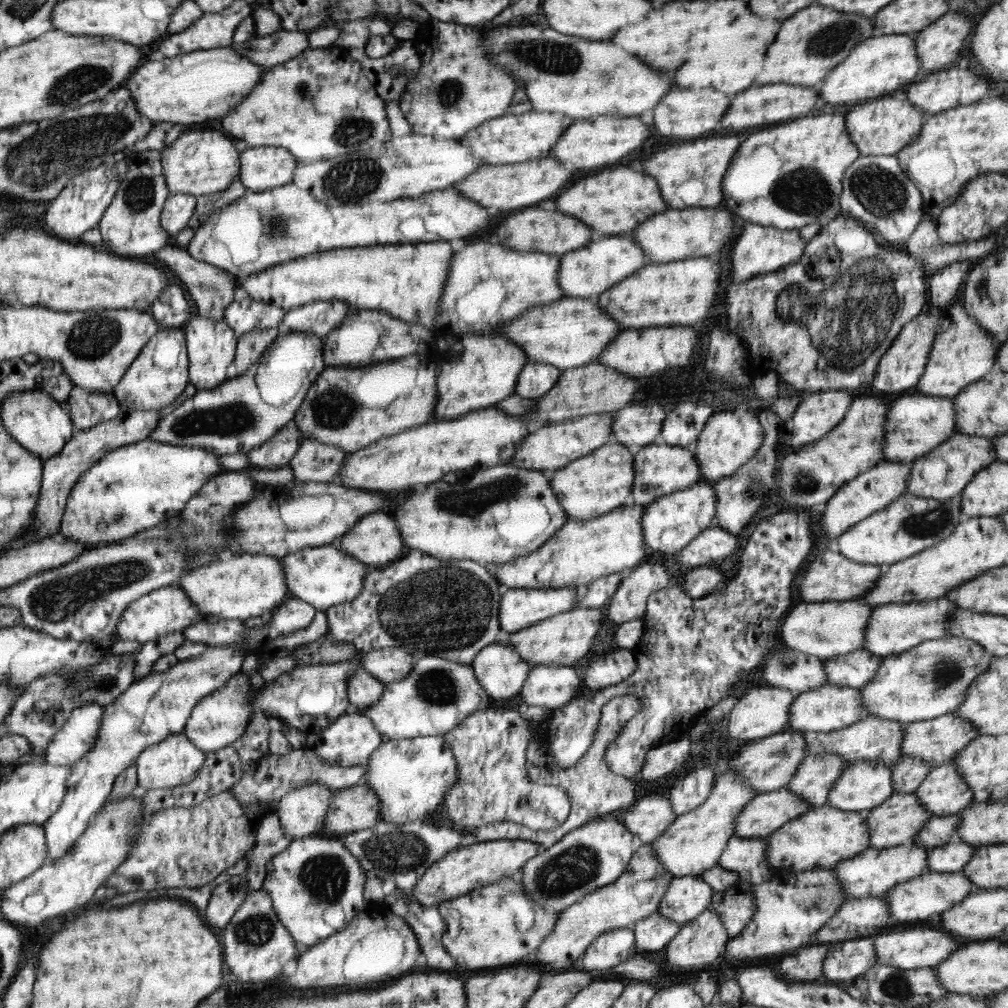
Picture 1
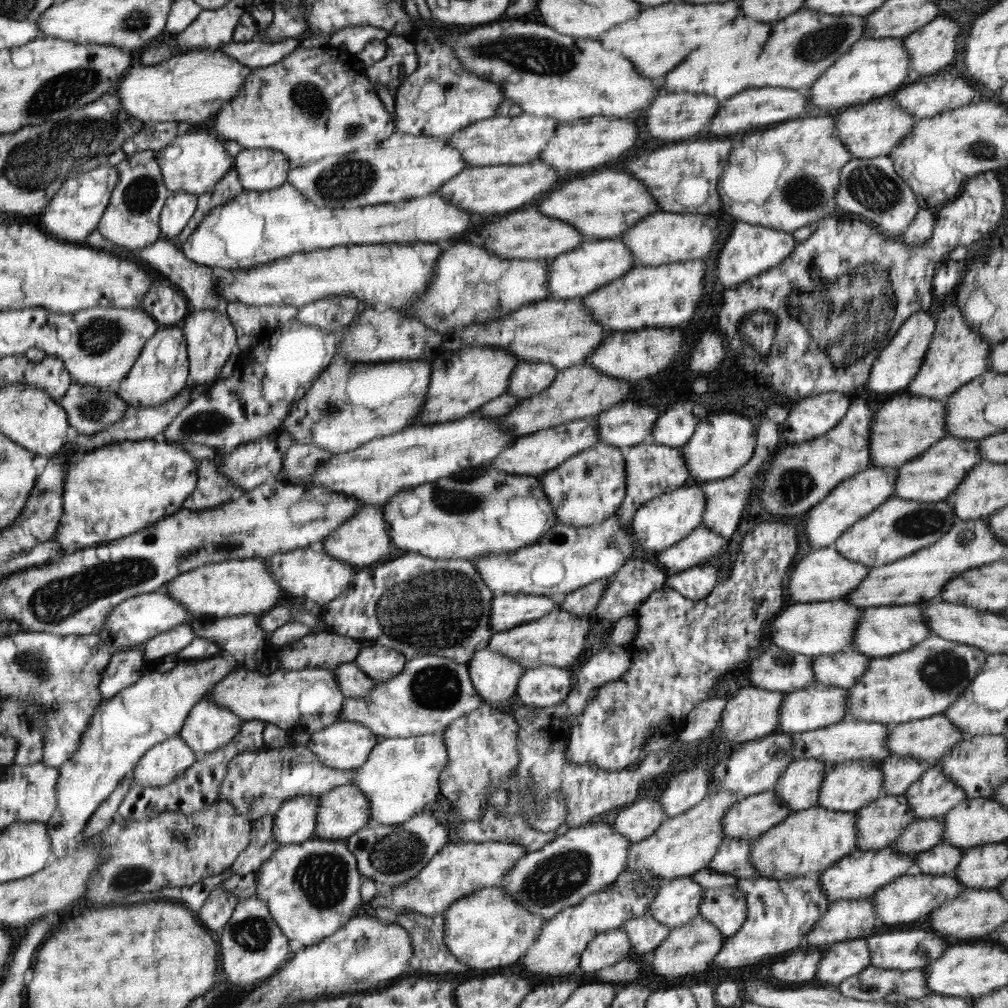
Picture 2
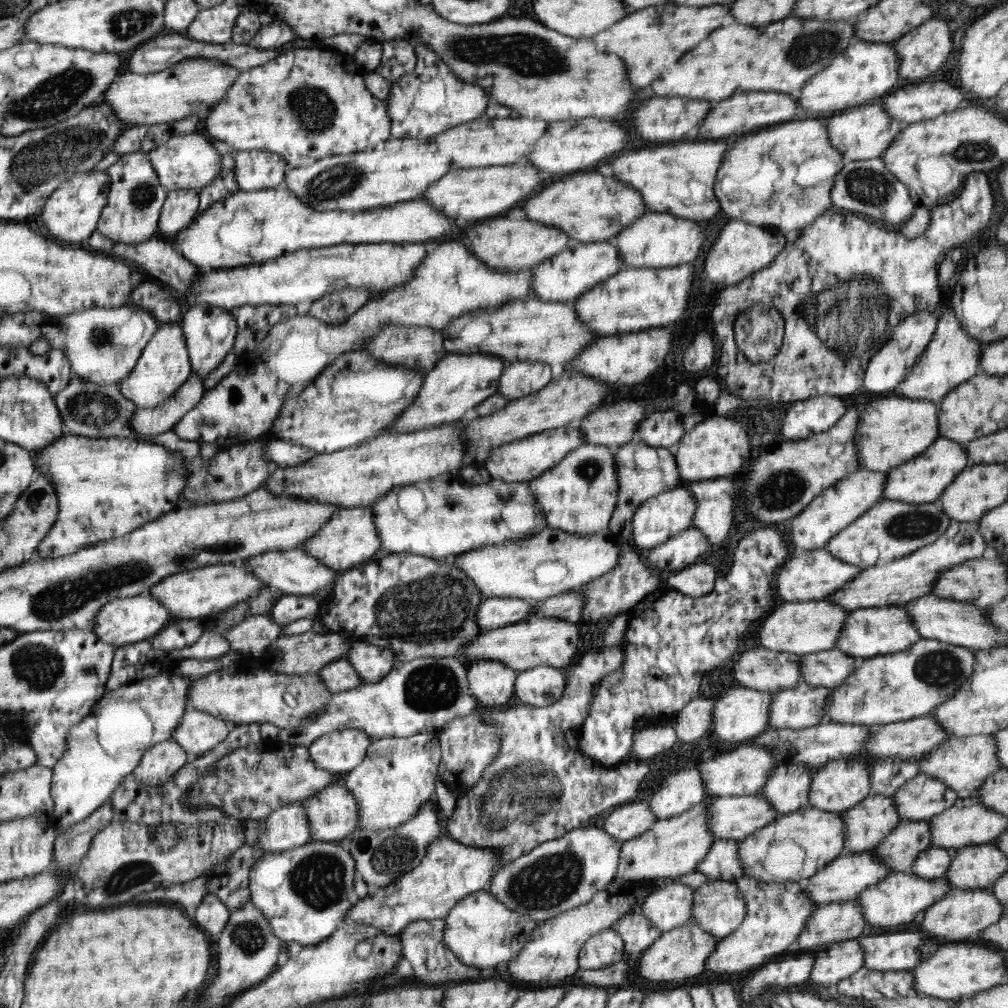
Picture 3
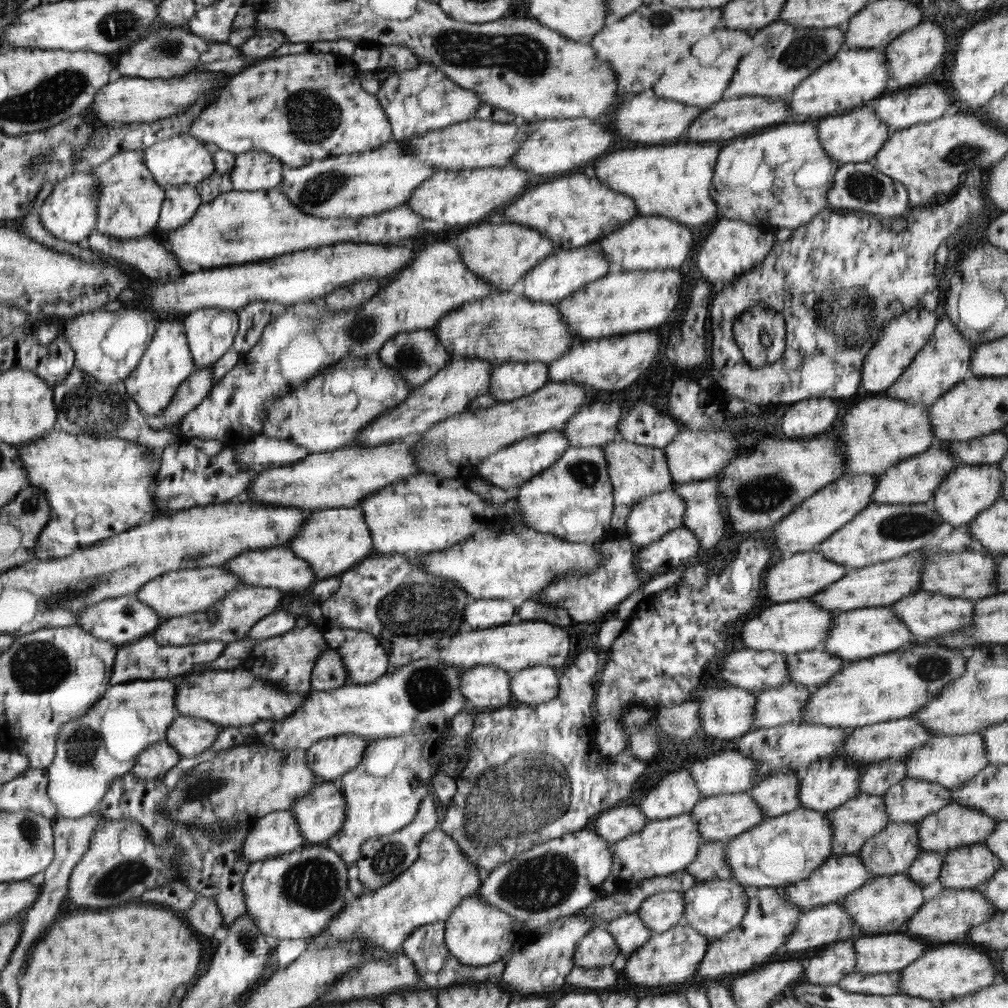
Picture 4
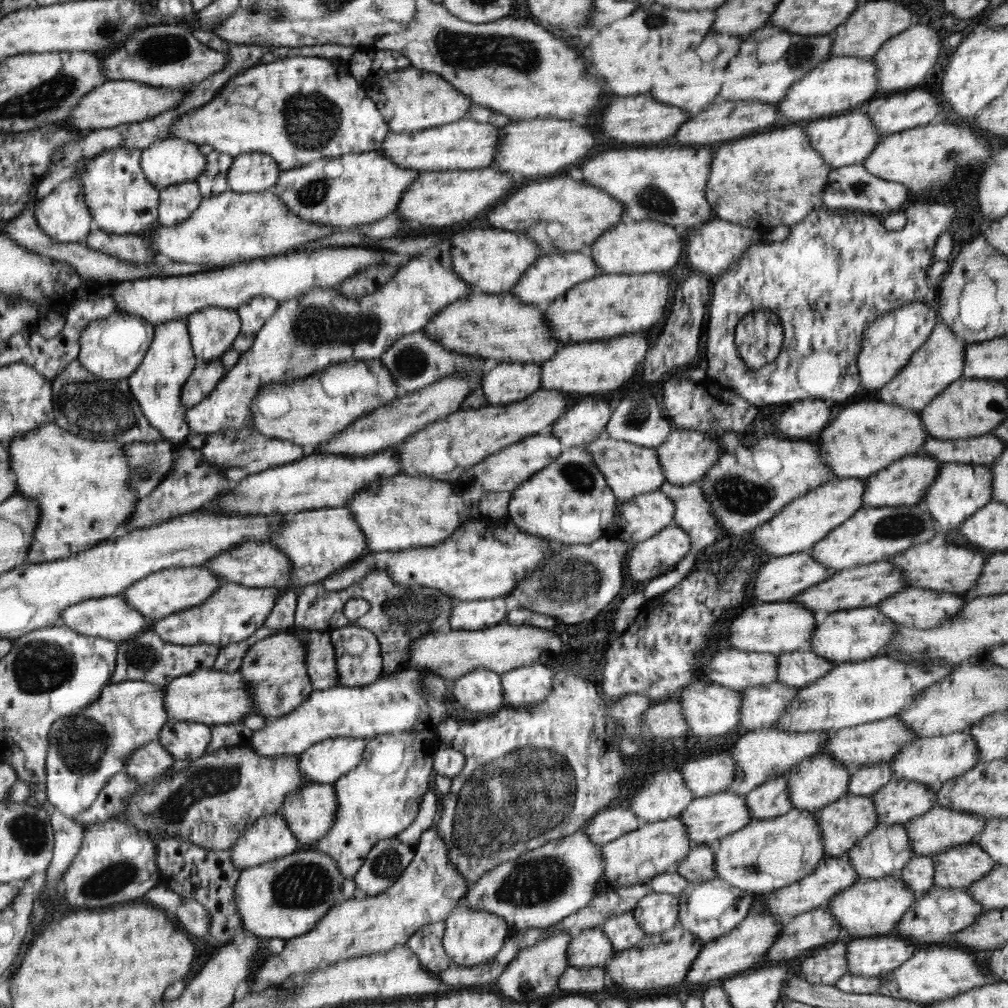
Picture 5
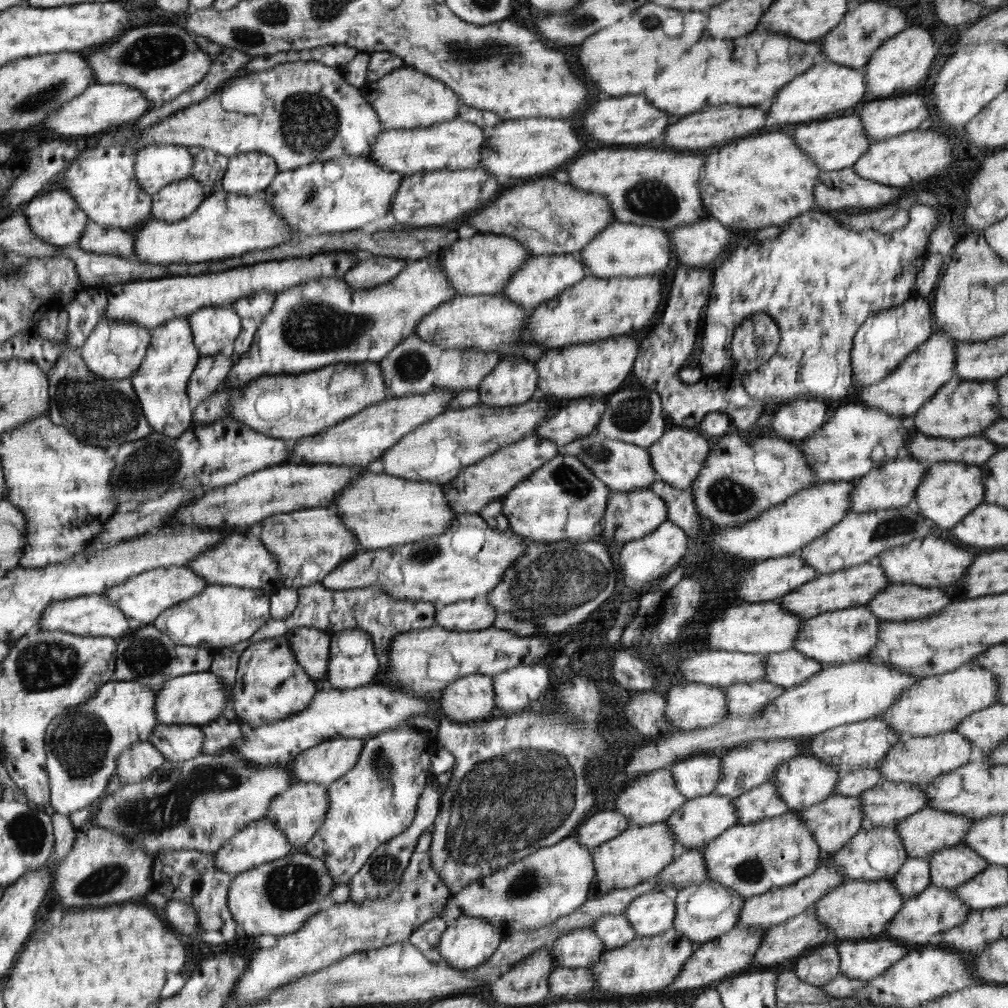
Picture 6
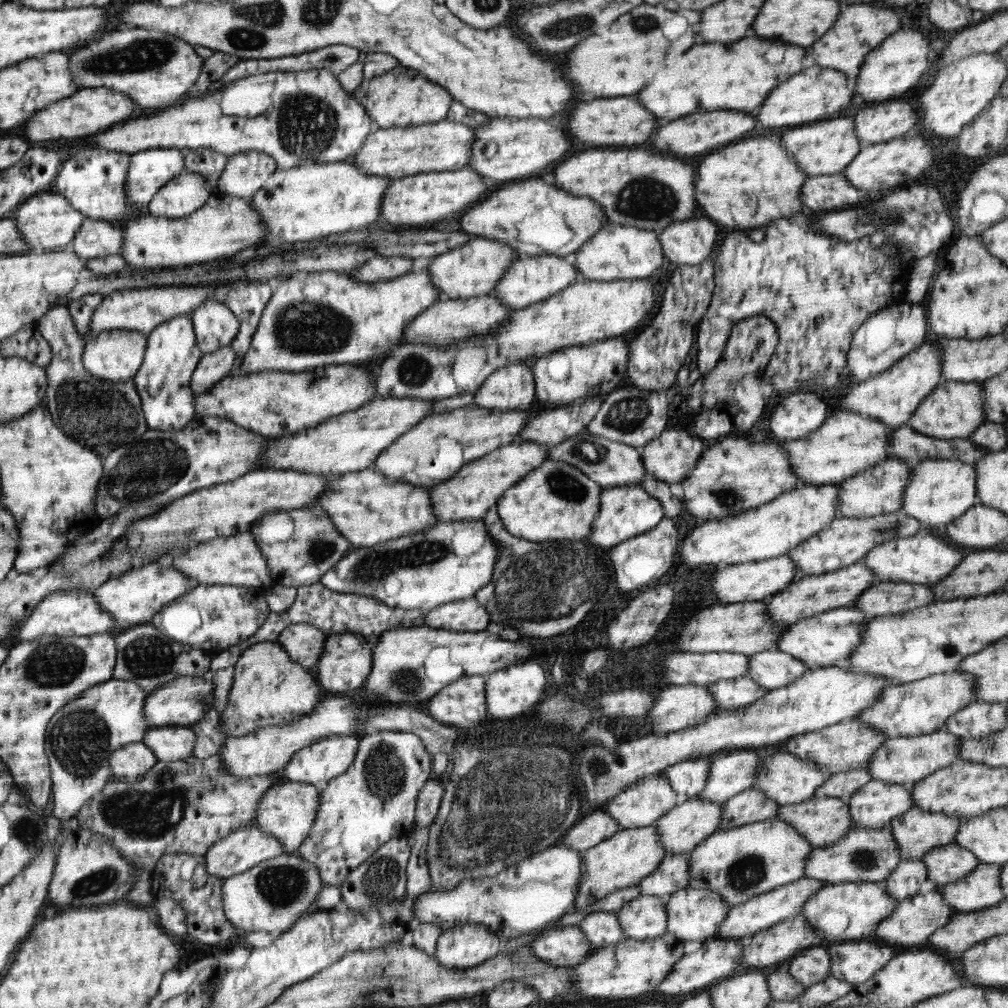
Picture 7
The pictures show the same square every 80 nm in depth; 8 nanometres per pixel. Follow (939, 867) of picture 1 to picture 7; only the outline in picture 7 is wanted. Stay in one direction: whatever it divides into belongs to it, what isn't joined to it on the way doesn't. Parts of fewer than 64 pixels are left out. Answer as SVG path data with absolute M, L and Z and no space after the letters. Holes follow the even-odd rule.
M912 859L901 860L898 866L883 881L888 896L897 902L915 896L927 880L927 868L924 862Z

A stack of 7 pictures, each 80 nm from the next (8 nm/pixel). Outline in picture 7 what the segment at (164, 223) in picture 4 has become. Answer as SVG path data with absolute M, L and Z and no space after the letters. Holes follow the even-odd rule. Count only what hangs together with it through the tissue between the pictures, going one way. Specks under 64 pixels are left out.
M187 168L166 183L149 204L149 214L168 219L192 215L209 200L210 184L200 173Z

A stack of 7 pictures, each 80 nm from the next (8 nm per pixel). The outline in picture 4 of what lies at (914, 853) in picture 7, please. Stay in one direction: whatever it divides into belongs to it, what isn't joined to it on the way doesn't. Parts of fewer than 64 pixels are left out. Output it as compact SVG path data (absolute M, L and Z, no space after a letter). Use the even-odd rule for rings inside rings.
M951 803L938 810L934 814L925 816L918 825L918 844L922 851L936 851L945 853L956 847L965 847L966 845L983 844L986 837L996 829L998 820L993 819L980 810L968 808L964 804Z

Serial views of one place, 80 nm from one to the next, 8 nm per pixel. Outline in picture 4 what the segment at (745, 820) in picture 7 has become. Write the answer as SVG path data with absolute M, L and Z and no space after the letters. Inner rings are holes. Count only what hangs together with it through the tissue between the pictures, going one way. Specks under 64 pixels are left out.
M784 768L762 780L749 792L766 817L780 816L801 808L798 800L800 780L796 772Z

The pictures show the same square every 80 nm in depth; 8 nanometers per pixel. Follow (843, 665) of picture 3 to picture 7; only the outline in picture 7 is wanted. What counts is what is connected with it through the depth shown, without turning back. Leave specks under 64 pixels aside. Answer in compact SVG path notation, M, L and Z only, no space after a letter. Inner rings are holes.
M764 650L748 658L747 676L769 691L792 684L809 669L802 661L780 650Z

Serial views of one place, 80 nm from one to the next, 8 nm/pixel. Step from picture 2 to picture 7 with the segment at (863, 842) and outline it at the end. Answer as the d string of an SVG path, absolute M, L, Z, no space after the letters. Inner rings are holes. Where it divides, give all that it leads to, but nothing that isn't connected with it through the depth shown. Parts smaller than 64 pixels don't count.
M818 796L801 804L788 805L786 807L778 806L776 818L788 822L798 836L808 840L813 848L825 848L834 845L855 827L852 822L850 812L848 812L848 803L843 802L840 798Z

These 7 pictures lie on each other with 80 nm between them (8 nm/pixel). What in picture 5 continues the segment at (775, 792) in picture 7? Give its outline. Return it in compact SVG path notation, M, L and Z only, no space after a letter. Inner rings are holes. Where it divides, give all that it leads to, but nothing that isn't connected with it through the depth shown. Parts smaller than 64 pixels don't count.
M818 754L816 757L804 760L795 765L787 772L788 780L788 798L792 809L808 811L815 813L818 809L832 805L838 799L846 797L848 794L848 781L853 771L844 765L832 760L832 757L826 754Z

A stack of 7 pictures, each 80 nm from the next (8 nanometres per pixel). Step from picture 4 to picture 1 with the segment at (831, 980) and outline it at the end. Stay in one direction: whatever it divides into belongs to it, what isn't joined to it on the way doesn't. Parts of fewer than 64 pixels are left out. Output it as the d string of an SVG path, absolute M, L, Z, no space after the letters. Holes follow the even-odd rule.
M873 938L841 941L830 945L830 951L823 964L823 976L841 985L868 973L869 968L876 963L877 952Z

